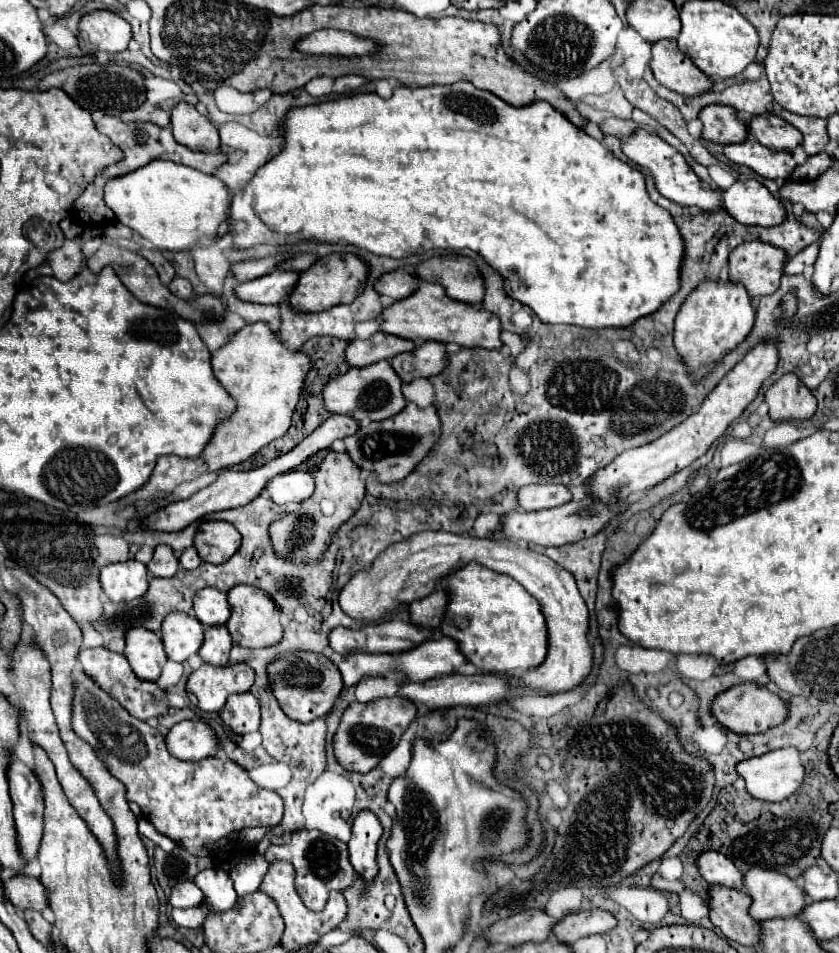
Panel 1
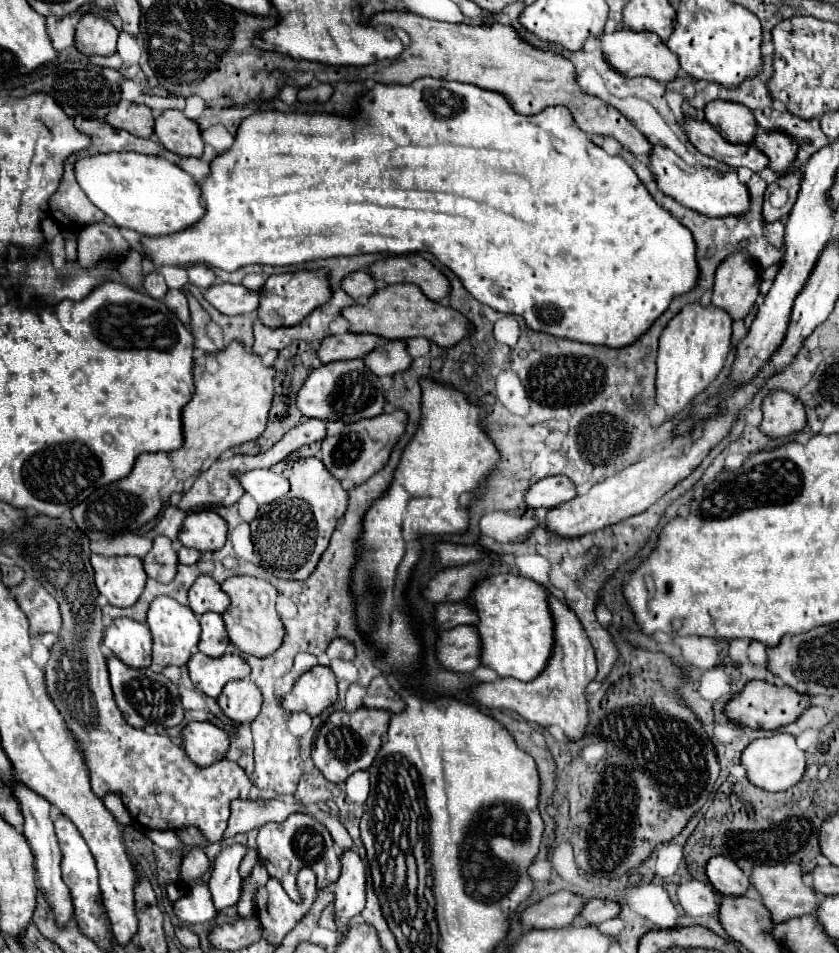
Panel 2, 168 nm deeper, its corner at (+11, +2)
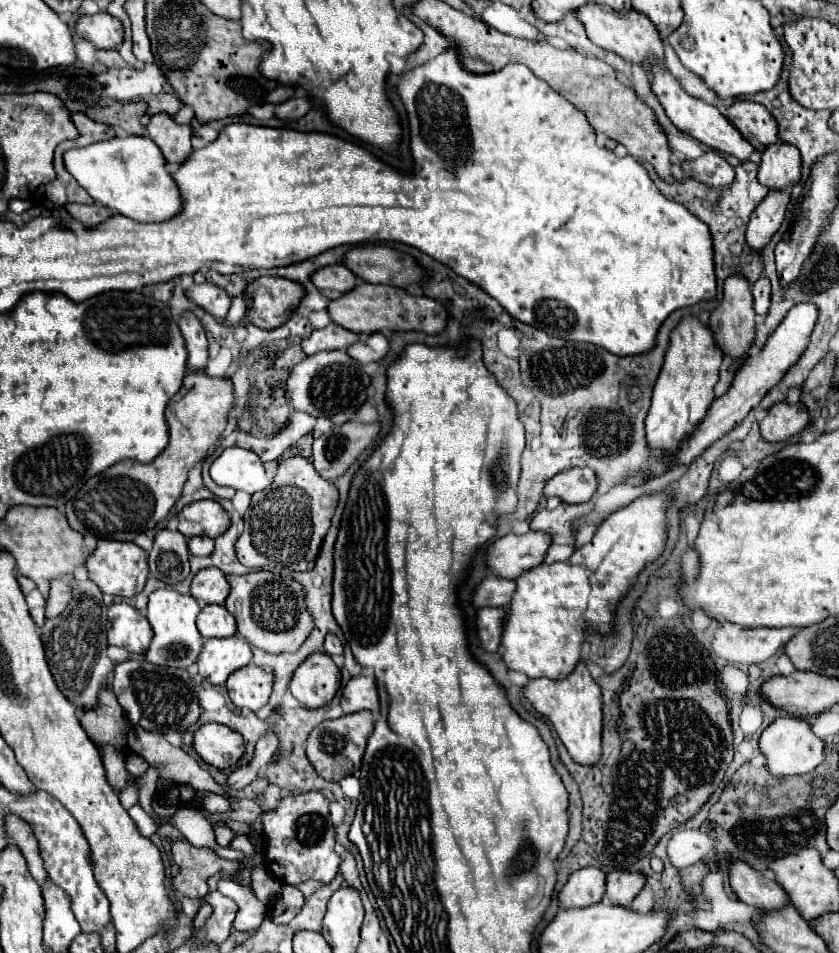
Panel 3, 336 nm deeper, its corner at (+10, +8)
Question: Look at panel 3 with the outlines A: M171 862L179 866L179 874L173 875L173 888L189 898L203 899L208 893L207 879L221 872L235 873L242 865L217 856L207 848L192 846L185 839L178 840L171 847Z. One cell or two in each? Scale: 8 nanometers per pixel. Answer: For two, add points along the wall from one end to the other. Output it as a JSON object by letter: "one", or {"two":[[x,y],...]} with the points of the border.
{"A":"one"}

